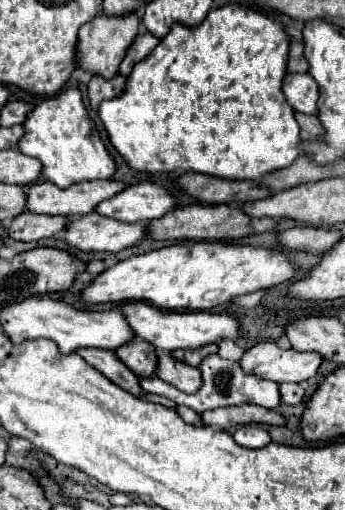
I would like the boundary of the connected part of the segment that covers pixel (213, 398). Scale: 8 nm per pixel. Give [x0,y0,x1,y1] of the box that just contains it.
[140,354,280,414]

